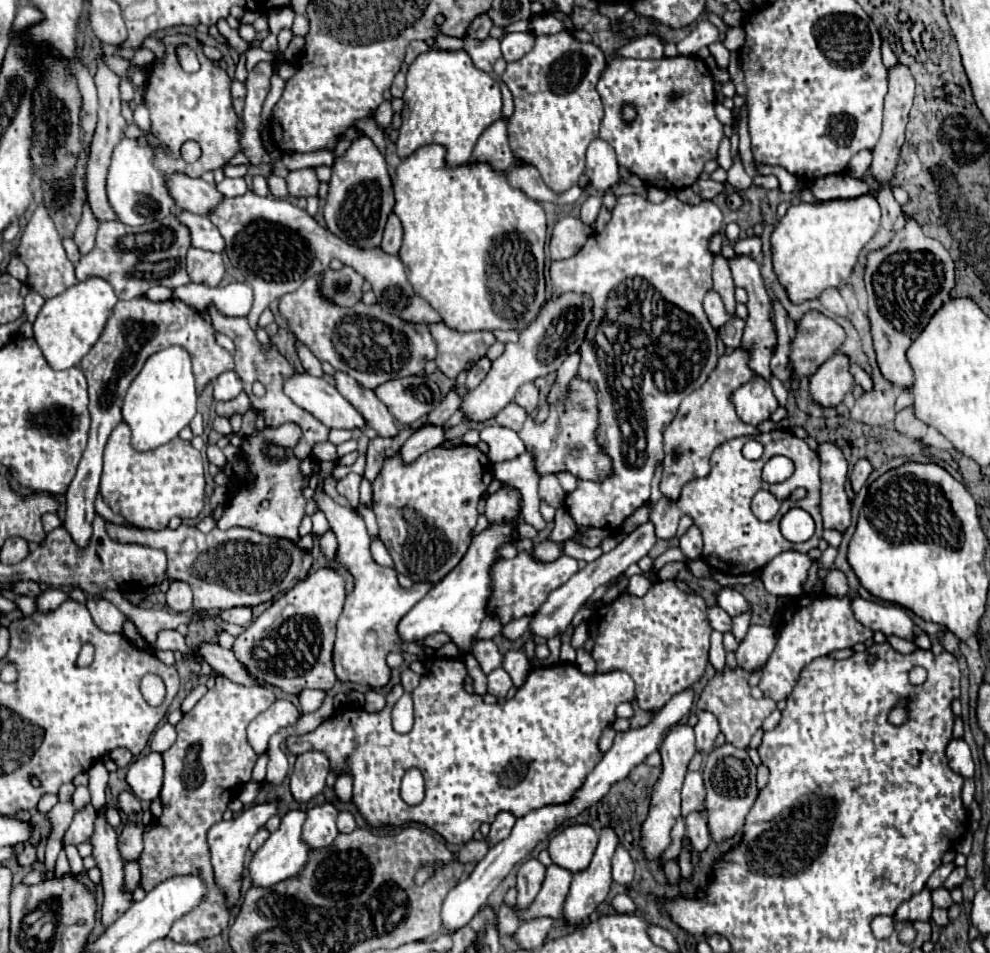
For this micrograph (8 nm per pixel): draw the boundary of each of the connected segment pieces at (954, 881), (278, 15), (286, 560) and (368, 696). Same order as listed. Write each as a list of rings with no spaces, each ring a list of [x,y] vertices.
[[[955,867],[955,871],[947,877],[947,881],[945,881],[945,889],[955,889],[955,887],[959,887],[963,881],[965,881],[965,877],[967,877],[967,873],[965,873],[965,867]]]
[[[286,6],[282,8],[279,12],[271,12],[268,15],[268,25],[270,28],[271,33],[271,27],[275,29],[279,29],[279,31],[283,28],[291,28],[293,21],[295,19],[295,13],[291,7]]]
[[[105,521],[105,529],[117,543],[137,543],[161,549],[167,555],[167,579],[187,583],[193,589],[193,607],[199,611],[225,611],[239,605],[255,607],[263,601],[271,601],[303,581],[313,563],[311,553],[301,551],[295,543],[243,527],[227,531],[215,527],[205,535],[195,525],[181,525],[175,531],[169,527],[153,531]]]
[[[369,689],[365,693],[365,705],[363,705],[367,711],[381,711],[385,707],[385,695],[377,689]]]

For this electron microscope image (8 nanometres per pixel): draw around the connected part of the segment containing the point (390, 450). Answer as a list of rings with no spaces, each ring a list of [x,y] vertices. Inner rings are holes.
[[[397,433],[395,437],[377,437],[369,443],[369,449],[367,449],[367,467],[365,467],[365,473],[363,477],[373,483],[377,479],[377,475],[381,473],[383,469],[383,463],[395,455],[395,451],[407,441],[407,435],[405,433]]]

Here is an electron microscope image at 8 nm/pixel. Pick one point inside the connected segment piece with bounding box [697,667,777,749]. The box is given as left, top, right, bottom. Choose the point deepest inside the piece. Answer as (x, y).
(727, 694)

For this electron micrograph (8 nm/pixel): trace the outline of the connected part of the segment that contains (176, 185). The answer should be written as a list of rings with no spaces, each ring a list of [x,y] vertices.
[[[171,173],[165,175],[165,183],[177,207],[197,215],[209,215],[209,211],[213,211],[213,207],[223,199],[217,187],[205,183],[201,177],[195,179],[183,173]]]

